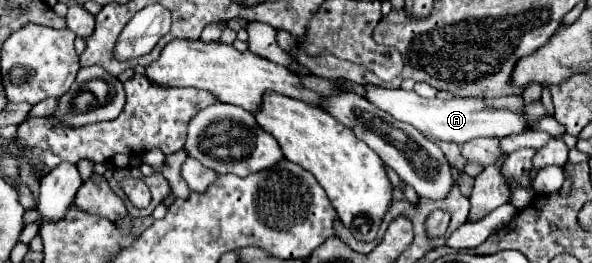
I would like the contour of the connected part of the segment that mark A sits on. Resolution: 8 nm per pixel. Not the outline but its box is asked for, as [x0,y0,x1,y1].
[364,84,546,142]

